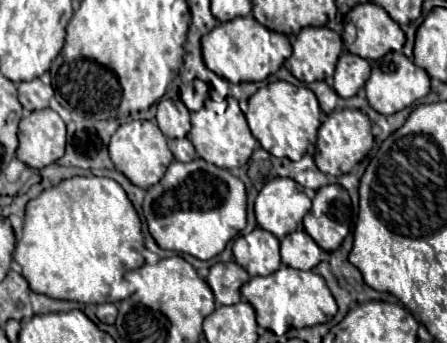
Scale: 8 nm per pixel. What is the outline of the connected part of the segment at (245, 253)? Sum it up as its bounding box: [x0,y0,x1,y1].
[232,227,282,277]

